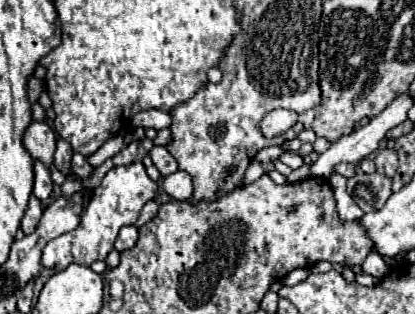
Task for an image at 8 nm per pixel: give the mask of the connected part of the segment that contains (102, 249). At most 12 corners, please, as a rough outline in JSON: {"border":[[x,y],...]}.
{"border":[[142,163],[114,167],[80,225],[46,243],[42,265],[90,267],[134,225],[158,185]]}

